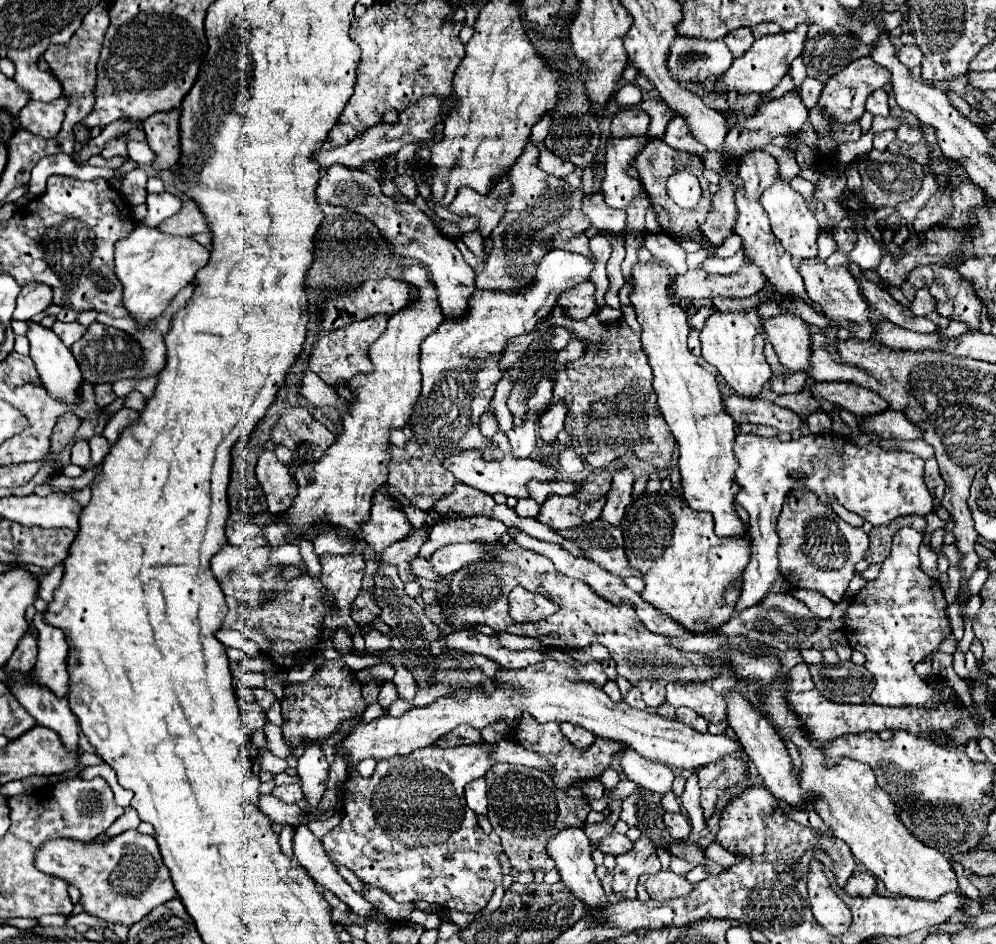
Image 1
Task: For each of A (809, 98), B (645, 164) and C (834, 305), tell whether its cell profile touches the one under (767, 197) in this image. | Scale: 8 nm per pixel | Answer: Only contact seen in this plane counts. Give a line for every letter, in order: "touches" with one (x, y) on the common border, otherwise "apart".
A: apart
B: apart
C: touches (807, 257)

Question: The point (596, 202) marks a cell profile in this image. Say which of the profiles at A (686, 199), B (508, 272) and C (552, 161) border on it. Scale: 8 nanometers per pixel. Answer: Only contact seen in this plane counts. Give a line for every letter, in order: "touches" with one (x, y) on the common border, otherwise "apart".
A: apart
B: touches (584, 213)
C: apart

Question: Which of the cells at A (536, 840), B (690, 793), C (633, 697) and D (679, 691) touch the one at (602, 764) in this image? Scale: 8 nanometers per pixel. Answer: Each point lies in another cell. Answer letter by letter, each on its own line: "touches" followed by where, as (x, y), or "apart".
A: touches (555, 785)
B: apart
C: apart
D: apart

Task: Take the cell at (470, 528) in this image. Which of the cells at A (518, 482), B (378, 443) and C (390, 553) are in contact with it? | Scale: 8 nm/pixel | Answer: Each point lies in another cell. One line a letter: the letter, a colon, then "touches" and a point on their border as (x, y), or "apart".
A: apart
B: apart
C: touches (424, 542)

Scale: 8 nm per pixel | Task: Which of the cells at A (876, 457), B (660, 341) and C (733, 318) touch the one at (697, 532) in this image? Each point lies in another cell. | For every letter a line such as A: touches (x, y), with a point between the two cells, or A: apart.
A: touches (743, 571)
B: touches (713, 521)
C: apart

